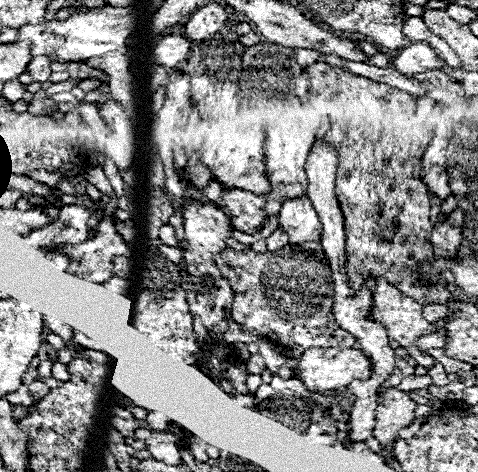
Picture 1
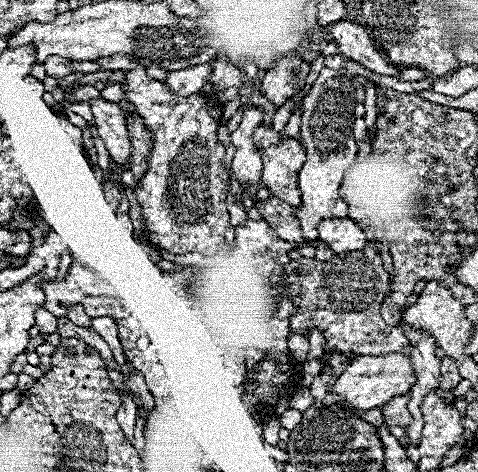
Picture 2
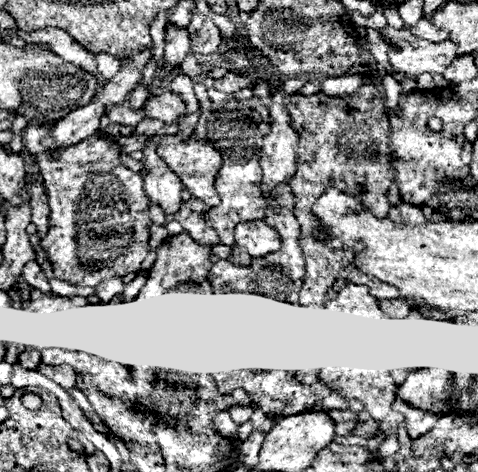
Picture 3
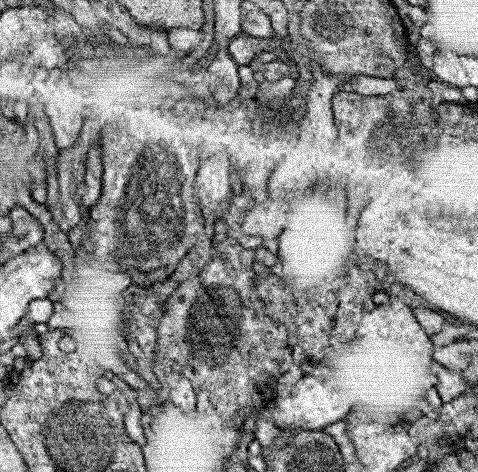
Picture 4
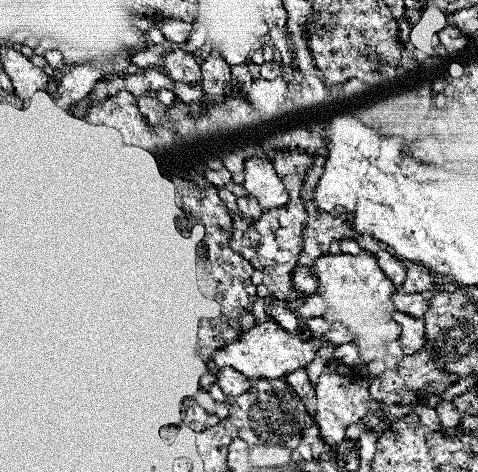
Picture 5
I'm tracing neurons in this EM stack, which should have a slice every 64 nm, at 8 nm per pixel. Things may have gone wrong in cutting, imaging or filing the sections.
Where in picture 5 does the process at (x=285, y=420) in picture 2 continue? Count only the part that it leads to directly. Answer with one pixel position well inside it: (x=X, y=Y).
(x=232, y=384)

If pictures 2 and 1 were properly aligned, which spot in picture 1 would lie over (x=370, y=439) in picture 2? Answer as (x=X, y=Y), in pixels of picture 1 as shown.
(x=323, y=421)

